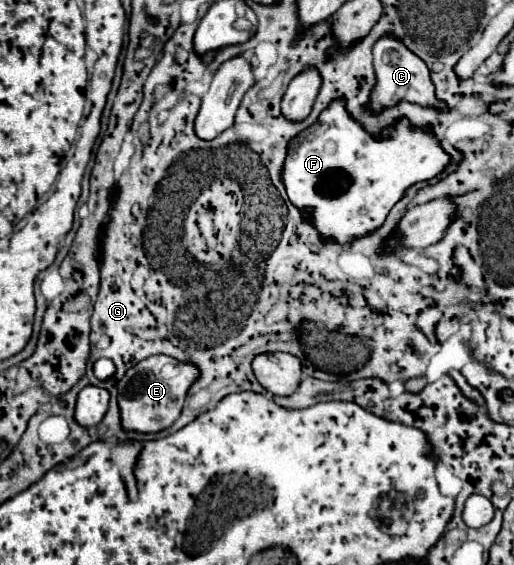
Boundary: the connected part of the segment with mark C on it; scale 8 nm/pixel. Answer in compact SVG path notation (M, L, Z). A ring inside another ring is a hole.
M382 37L374 45L374 71L376 71L376 85L368 99L368 111L380 113L386 107L394 107L400 101L416 103L422 107L436 107L436 111L448 111L446 103L440 103L434 93L434 85L430 81L430 71L426 63L408 51L398 39Z

